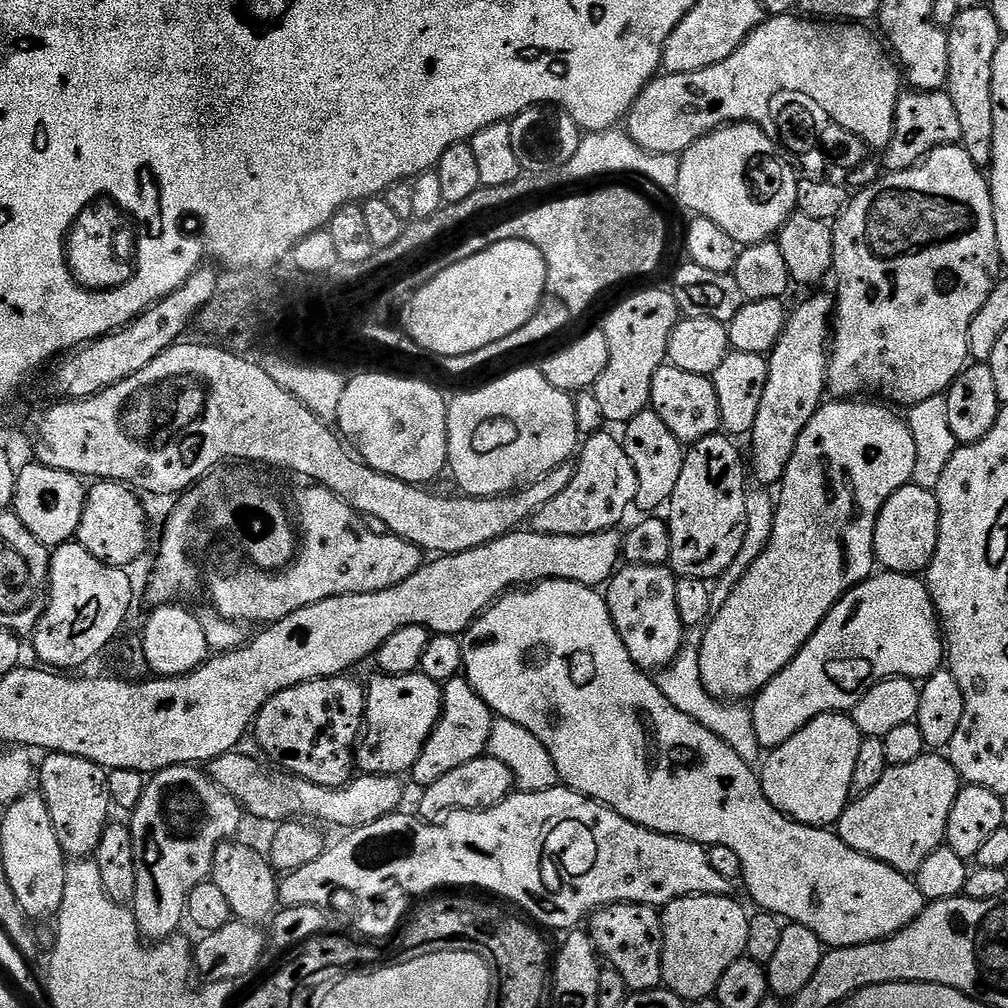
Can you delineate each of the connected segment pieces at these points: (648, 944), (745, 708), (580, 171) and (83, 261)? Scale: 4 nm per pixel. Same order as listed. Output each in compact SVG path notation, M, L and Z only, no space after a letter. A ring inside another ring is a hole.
M611 904L592 913L586 931L603 963L622 976L633 993L650 992L662 984L661 913L651 904Z
M685 643L675 660L659 673L658 683L662 694L666 694L666 698L670 698L670 702L675 708L682 710L682 714L690 714L690 718L694 718L694 722L706 726L706 730L718 734L718 738L722 738L722 742L726 742L726 746L730 746L734 750L734 754L738 754L738 758L742 758L750 765L755 765L761 759L762 747L754 730L751 707L744 702L715 700L708 693L706 686L702 686L700 650L695 643Z
M615 127L606 132L581 135L574 158L570 158L570 162L566 162L566 166L560 168L558 176L564 180L592 180L595 176L608 176L611 172L633 172L636 176L645 176L646 179L653 180L660 188L672 190L678 182L679 169L679 155L647 152L642 146L638 146L638 142L632 140L627 131Z
M101 198L88 205L66 237L68 268L76 283L94 292L124 284L134 271L137 239L138 232L133 221L111 200Z

